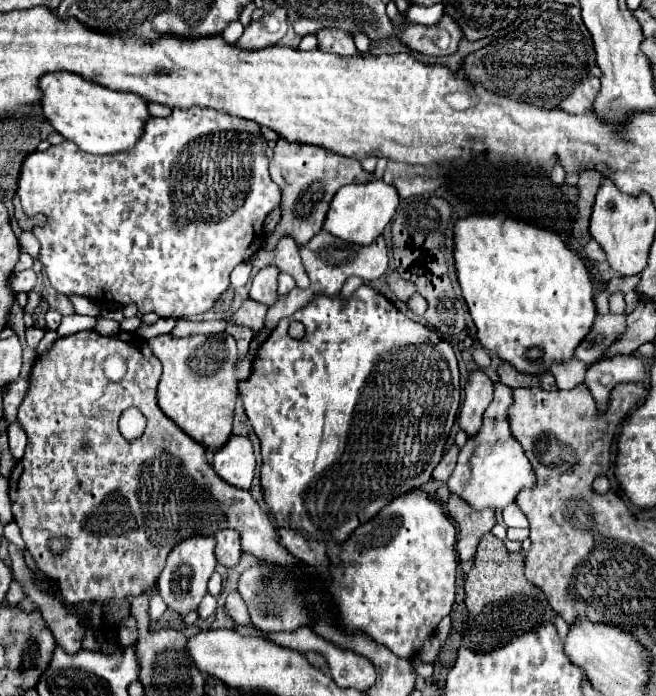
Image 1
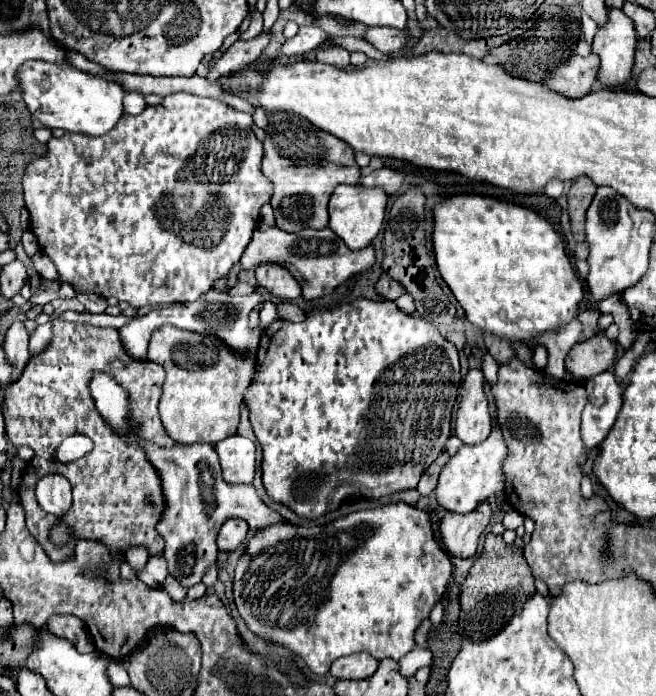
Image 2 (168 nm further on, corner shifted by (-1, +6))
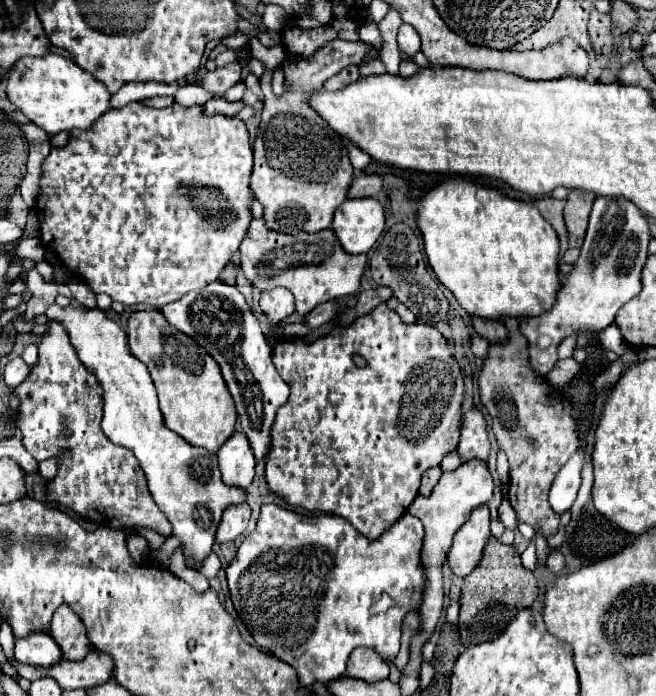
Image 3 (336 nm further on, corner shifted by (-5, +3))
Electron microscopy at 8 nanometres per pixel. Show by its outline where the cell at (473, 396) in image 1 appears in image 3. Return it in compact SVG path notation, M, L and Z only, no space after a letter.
M477 407L467 411L463 415L463 427L461 427L461 441L457 447L457 453L461 461L481 459L487 461L489 457L489 435L487 435L487 423Z

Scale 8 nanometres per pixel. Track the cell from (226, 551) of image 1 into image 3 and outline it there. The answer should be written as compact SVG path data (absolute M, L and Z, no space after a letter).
M239 503L239 505L233 505L233 507L227 507L223 511L223 517L221 517L221 523L217 527L217 535L215 539L219 543L225 543L225 541L235 541L247 527L247 521L249 521L249 515L251 515L251 507L247 503Z

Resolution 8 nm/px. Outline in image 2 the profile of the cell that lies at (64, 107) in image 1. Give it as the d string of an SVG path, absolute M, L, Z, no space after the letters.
M25 62L19 68L19 82L23 100L29 112L41 120L47 128L61 128L75 134L85 134L91 138L105 136L111 128L117 126L123 112L123 98L125 90L115 84L107 82L101 76L93 76L87 72L77 70L71 64L51 64L51 62Z

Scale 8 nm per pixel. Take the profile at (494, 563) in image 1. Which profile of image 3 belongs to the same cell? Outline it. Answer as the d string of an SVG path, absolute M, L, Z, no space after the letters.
M491 537L483 549L479 565L463 579L461 589L461 613L459 613L459 637L465 647L479 645L495 639L507 625L507 613L517 613L533 605L539 595L539 585L533 573L525 571L519 553L513 545L503 545Z

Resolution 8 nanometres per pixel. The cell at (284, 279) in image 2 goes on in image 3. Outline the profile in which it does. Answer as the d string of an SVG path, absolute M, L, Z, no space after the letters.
M277 287L271 291L265 291L261 295L261 311L267 317L269 325L279 325L281 321L285 321L289 315L295 313L295 303L293 303L293 295L289 295L287 289Z

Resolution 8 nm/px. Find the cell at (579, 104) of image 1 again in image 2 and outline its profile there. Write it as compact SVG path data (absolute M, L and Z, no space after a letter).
M595 54L587 58L573 56L547 78L547 86L565 98L587 96L597 86L597 66L599 62Z

